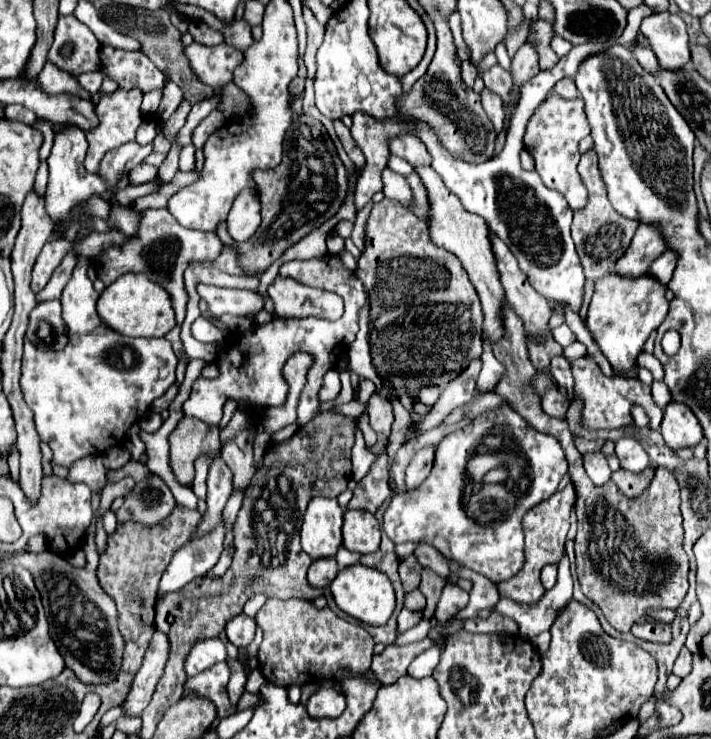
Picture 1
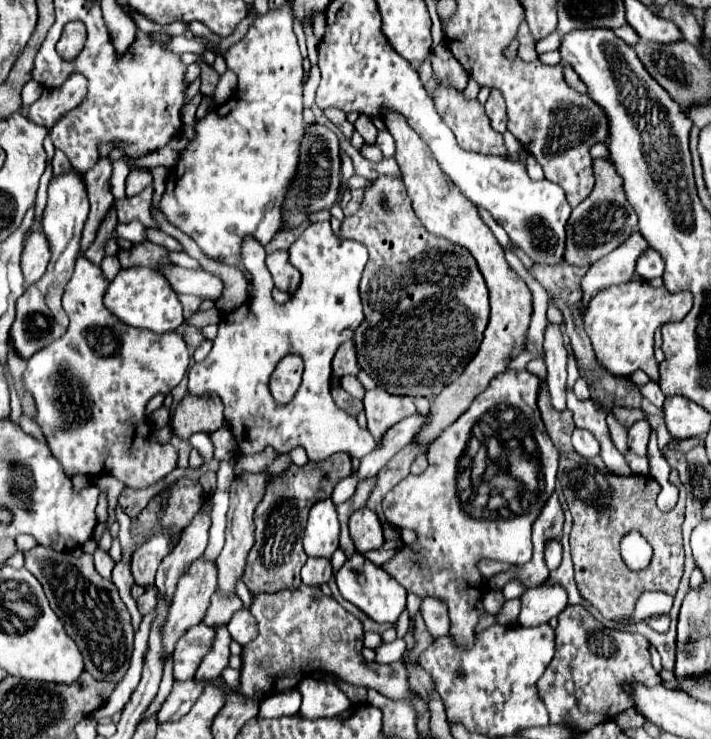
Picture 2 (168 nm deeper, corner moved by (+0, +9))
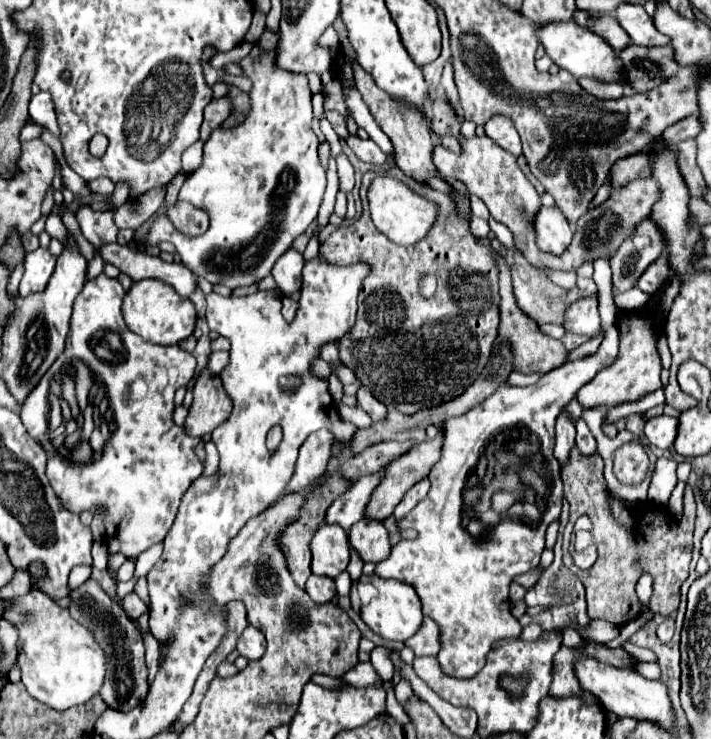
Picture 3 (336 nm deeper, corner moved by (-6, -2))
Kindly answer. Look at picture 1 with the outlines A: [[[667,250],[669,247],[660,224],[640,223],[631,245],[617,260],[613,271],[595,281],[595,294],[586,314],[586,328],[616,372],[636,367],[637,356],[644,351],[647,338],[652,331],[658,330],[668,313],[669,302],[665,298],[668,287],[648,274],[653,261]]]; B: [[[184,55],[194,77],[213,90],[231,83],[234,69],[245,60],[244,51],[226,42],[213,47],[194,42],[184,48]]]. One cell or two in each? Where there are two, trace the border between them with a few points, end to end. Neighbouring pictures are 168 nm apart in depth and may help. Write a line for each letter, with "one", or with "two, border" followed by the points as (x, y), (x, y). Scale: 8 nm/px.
A: two, border (612, 271), (620, 273), (625, 277), (635, 277), (642, 273), (647, 274)
B: one

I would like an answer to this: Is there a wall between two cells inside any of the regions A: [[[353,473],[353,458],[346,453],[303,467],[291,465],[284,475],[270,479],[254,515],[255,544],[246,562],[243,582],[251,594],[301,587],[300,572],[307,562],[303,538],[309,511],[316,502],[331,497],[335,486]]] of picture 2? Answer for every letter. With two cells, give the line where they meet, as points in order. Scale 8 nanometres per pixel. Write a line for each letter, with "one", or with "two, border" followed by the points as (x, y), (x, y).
A: one

